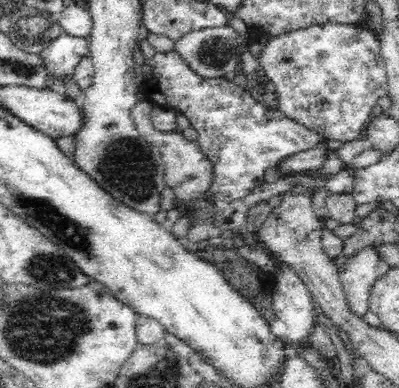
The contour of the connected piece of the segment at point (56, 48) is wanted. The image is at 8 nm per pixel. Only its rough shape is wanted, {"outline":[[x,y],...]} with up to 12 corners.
{"outline":[[60,34],[39,47],[58,89],[89,53],[88,38]]}

